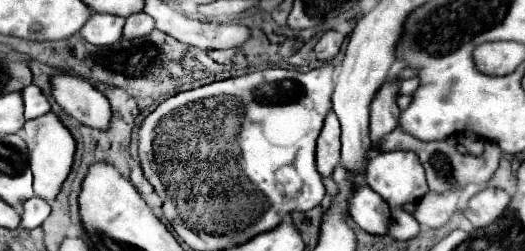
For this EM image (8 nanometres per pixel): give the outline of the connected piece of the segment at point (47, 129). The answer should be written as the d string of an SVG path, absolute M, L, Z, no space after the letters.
M45 113L37 119L27 121L25 127L23 127L23 133L25 133L27 149L29 149L29 159L31 159L35 195L45 199L45 201L53 201L57 197L63 181L67 179L69 171L71 171L75 141L73 141L71 133L67 131L67 127L59 121L59 117L55 113Z

